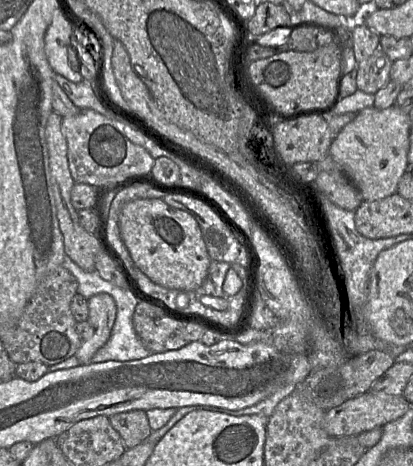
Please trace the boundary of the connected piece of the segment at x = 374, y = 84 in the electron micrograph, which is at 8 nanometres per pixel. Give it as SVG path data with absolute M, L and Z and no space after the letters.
M378 47L374 53L359 64L356 83L357 88L368 94L375 94L390 81L393 61Z

